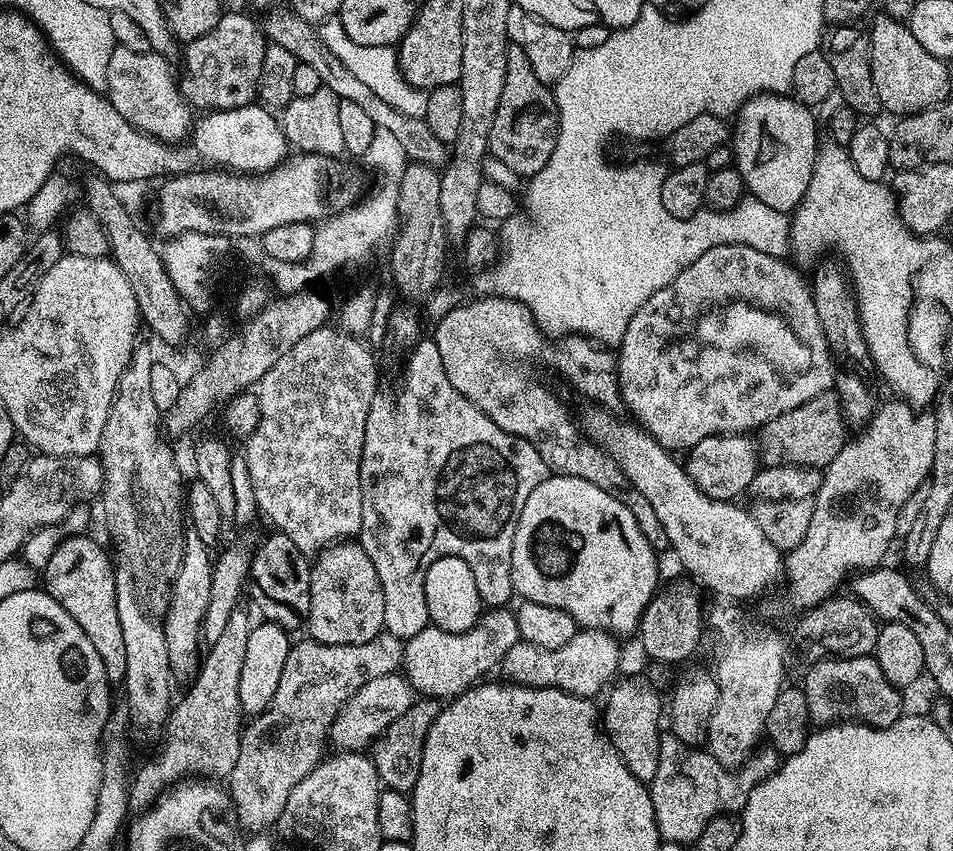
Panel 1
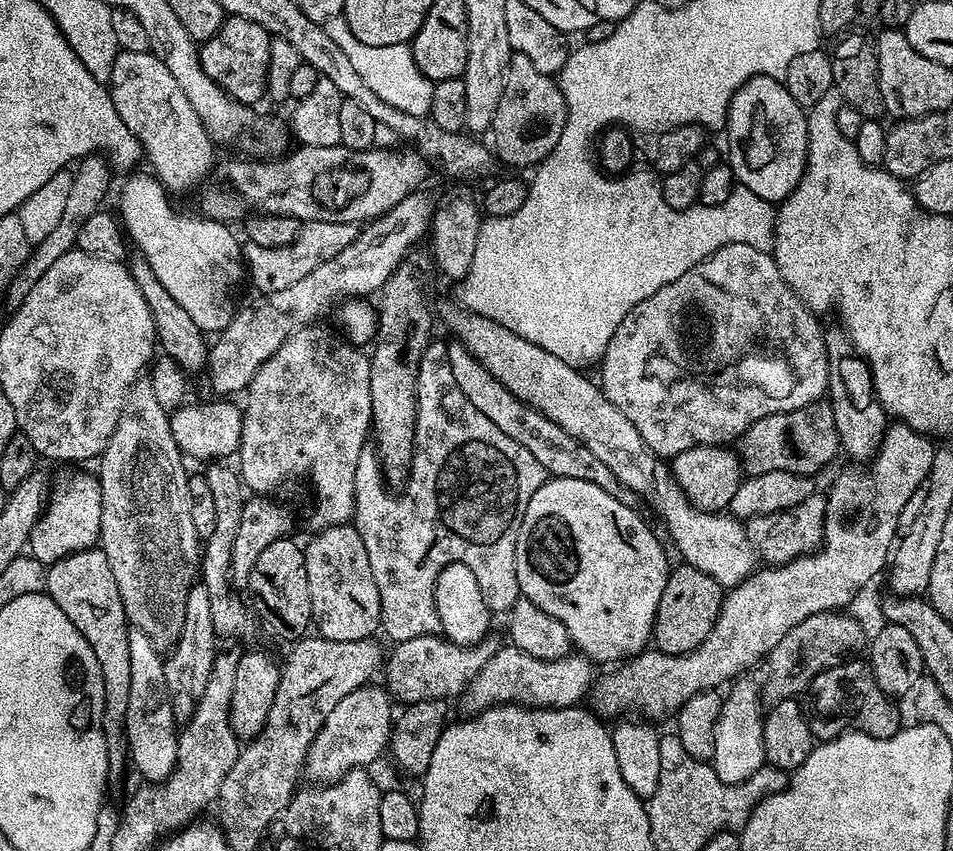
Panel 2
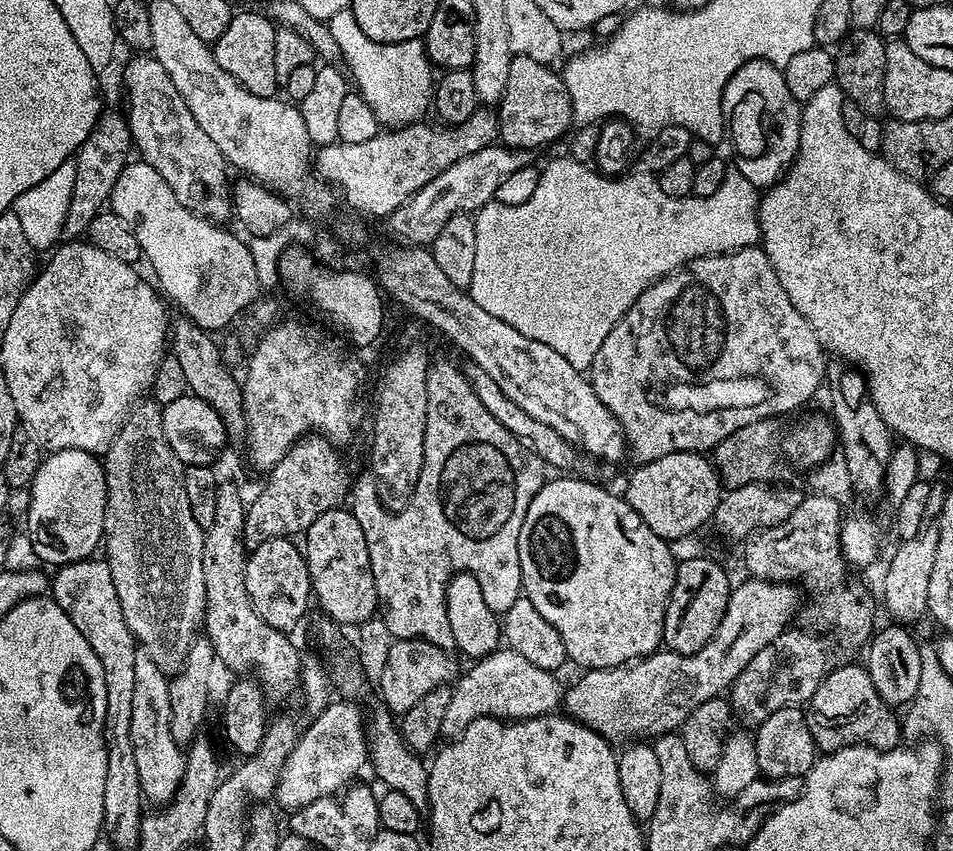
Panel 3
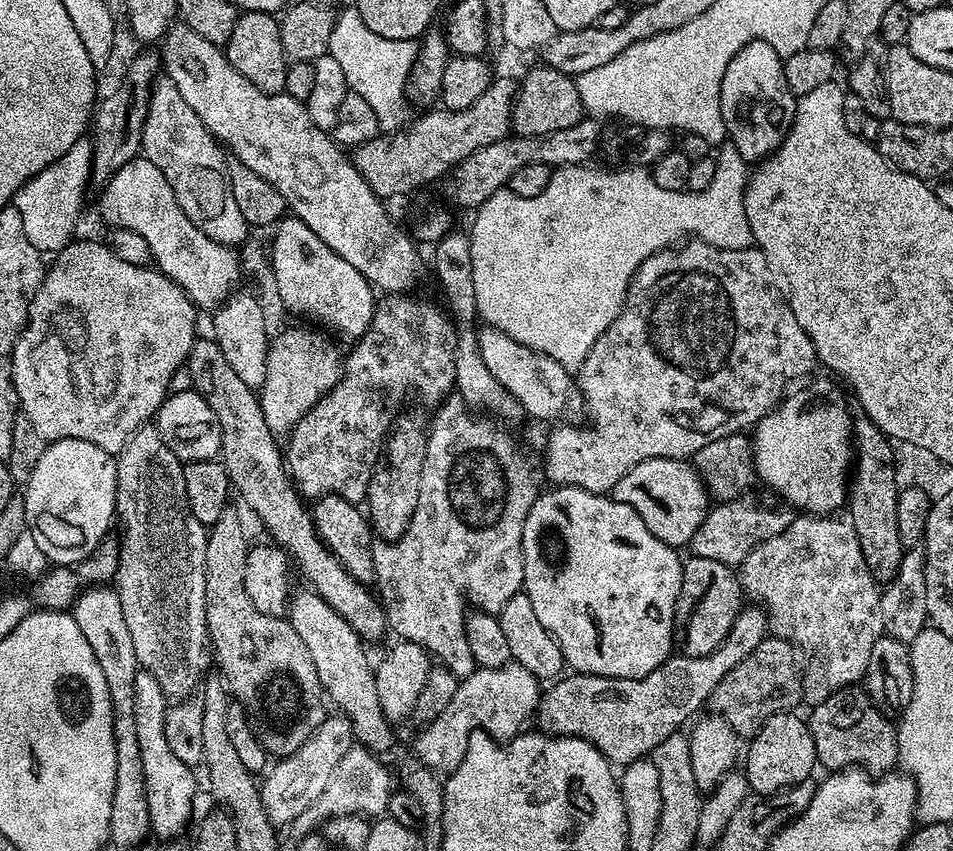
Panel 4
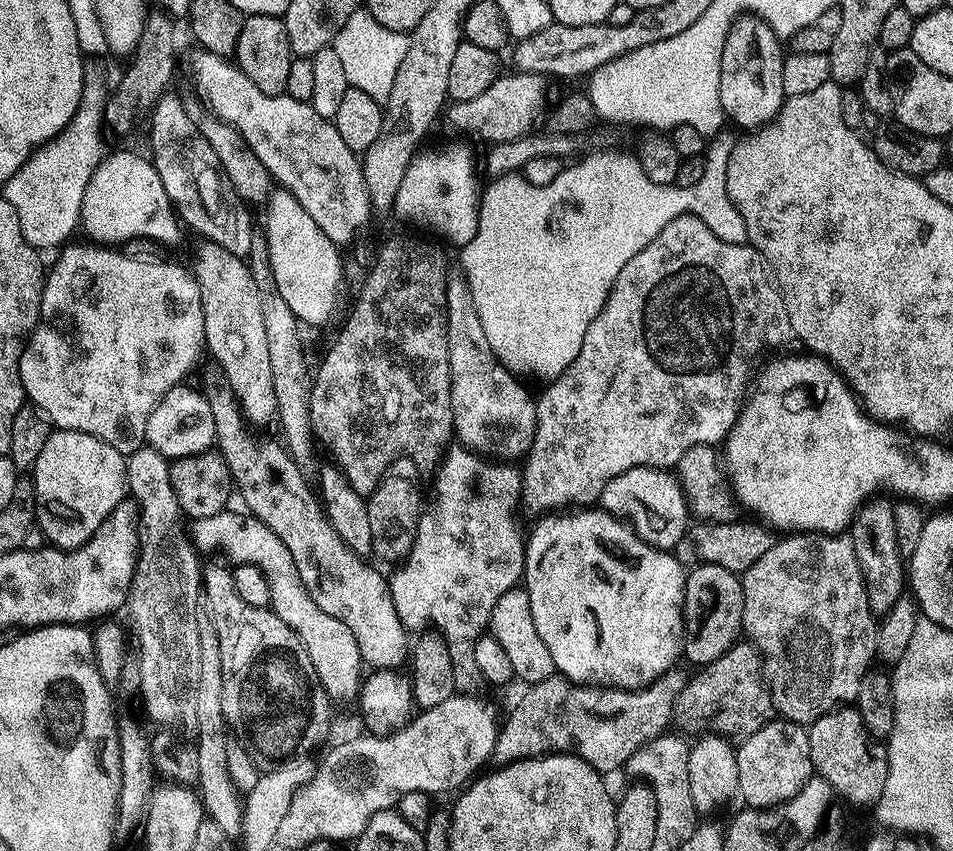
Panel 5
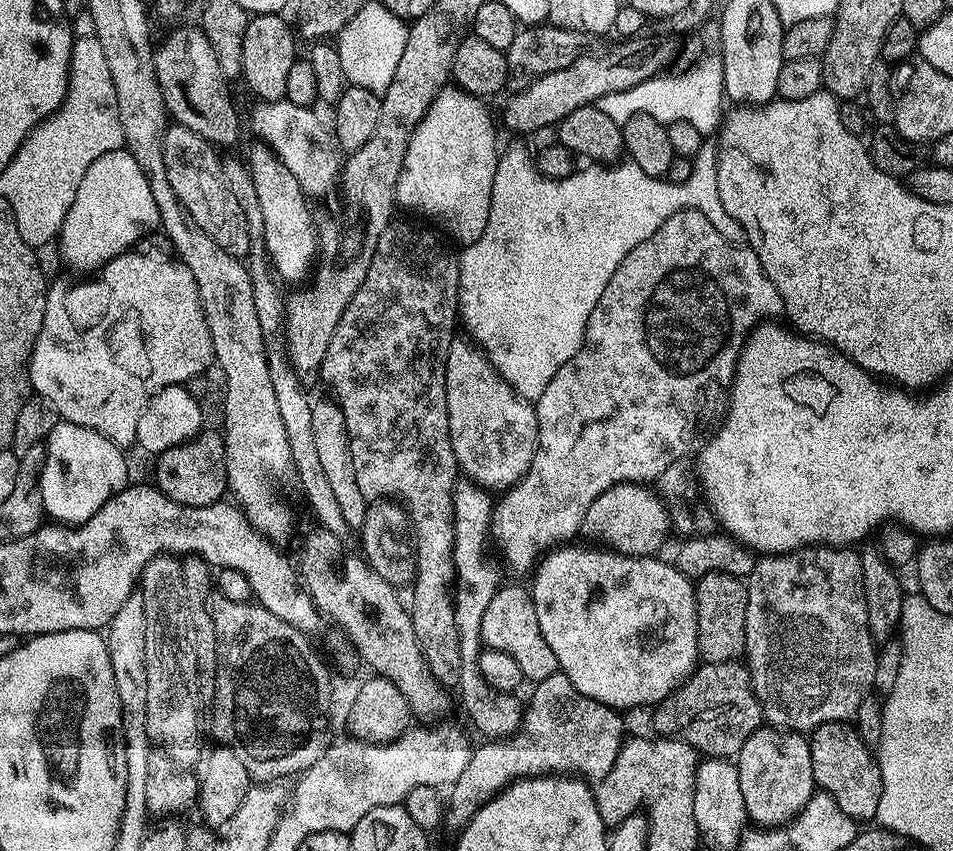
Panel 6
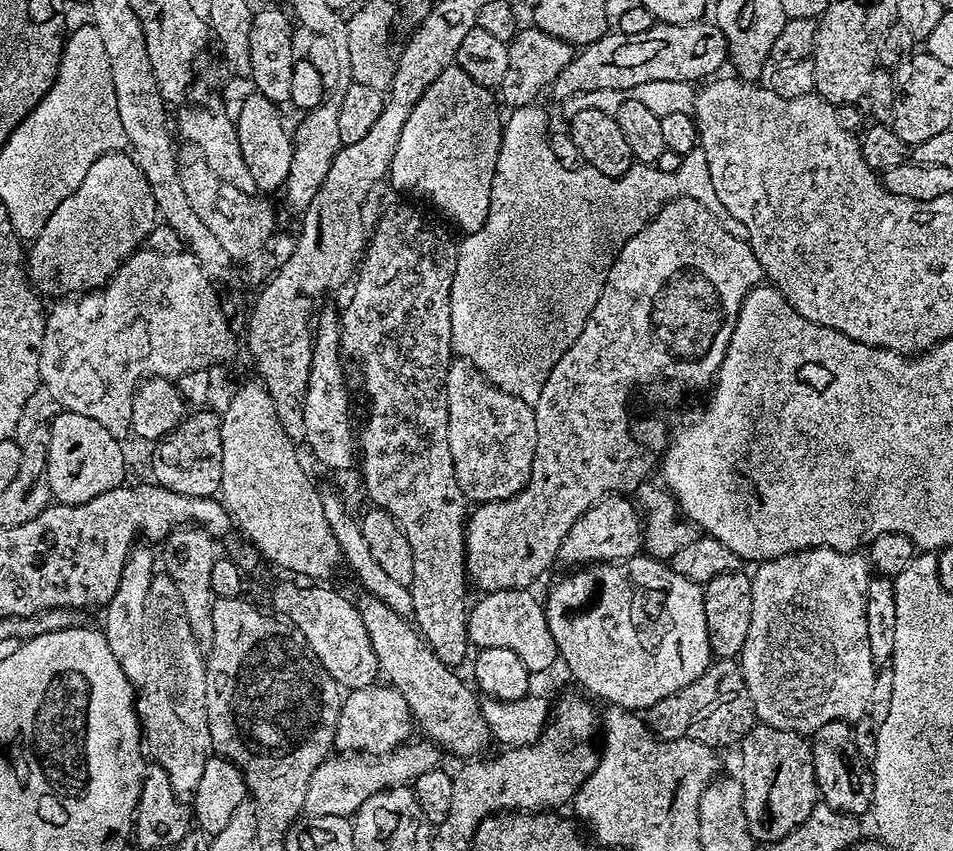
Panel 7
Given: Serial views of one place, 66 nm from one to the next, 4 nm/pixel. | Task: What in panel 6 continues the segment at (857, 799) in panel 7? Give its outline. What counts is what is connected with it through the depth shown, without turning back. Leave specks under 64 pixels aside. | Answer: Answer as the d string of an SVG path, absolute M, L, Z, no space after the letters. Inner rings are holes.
M848 722L823 724L810 734L810 758L816 788L828 792L834 802L851 820L872 822L876 819L878 802L882 798L882 774L877 757L868 744Z

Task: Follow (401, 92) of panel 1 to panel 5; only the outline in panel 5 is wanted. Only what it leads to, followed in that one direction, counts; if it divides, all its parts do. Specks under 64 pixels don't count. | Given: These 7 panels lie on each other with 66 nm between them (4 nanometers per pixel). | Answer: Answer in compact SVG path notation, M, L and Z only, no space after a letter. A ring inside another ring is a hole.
M366 10L350 14L342 30L338 30L334 41L338 59L342 61L349 85L370 94L370 98L381 102L387 101L388 95L394 90L398 66L402 66L402 58L406 58L408 38L409 33L395 32L382 26Z

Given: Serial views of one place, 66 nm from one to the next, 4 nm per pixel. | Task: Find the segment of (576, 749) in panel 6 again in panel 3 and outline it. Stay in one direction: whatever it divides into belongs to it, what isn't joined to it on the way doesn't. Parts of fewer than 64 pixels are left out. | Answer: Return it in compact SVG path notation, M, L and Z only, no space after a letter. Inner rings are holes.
M755 578L745 581L733 587L726 614L702 650L694 654L657 650L627 666L581 671L581 676L564 689L563 711L616 746L675 733L699 704L727 693L758 650L770 646L786 631L788 619L796 612L796 592L791 583L773 584Z

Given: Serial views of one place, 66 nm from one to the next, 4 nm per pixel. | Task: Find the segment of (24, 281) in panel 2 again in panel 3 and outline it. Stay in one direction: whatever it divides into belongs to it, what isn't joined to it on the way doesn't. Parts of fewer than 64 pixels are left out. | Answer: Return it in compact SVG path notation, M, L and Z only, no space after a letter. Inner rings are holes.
M101 111L100 121L96 128L82 142L82 146L75 154L76 177L74 178L74 194L70 196L70 210L66 214L63 239L76 242L87 233L96 215L105 211L111 201L114 182L118 182L118 174L122 174L124 167L130 163L133 155L132 131L128 125L127 115L123 111Z

